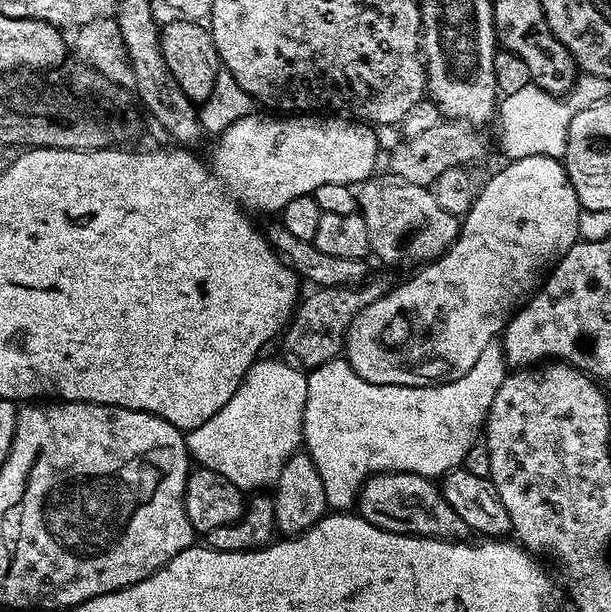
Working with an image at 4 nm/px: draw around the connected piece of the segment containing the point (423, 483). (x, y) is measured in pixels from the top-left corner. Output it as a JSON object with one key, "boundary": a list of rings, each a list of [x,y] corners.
{"boundary":[[[415,473],[370,474],[358,491],[356,513],[384,531],[409,537],[438,537],[442,541],[453,541],[465,538],[468,533],[464,519],[452,511],[441,488],[431,478]]]}

